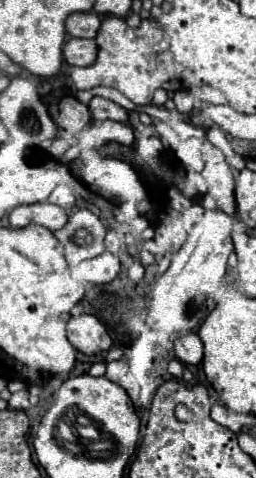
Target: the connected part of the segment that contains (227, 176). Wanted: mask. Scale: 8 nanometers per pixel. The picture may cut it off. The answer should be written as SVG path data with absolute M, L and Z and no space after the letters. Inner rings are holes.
M202 141L202 163L202 177L208 183L208 193L216 199L224 213L234 215L234 175L224 153L210 141Z

